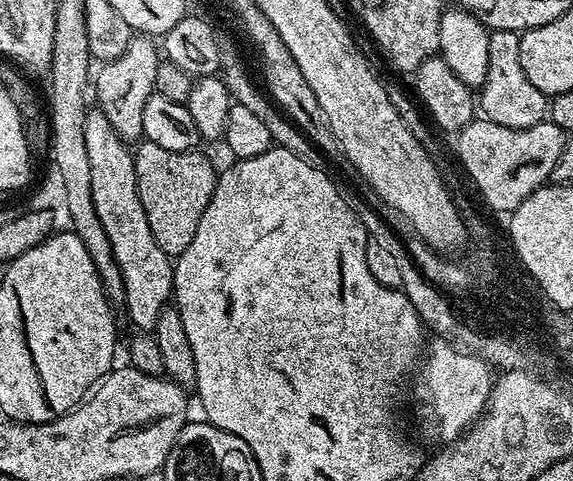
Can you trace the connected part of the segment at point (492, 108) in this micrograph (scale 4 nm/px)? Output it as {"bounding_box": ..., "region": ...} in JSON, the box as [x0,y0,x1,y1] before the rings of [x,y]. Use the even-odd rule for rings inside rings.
{"bounding_box":[478,29,550,129],"region":[[[494,29],[489,32],[490,48],[486,63],[486,79],[478,89],[478,109],[483,120],[498,123],[498,127],[510,127],[511,129],[525,129],[534,127],[539,121],[548,116],[550,104],[549,94],[538,91],[530,79],[526,79],[526,71],[522,71],[522,55],[520,54],[520,33],[514,31],[502,31]]]}

